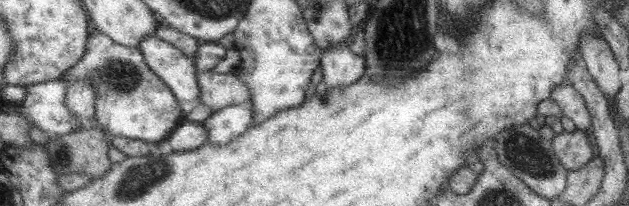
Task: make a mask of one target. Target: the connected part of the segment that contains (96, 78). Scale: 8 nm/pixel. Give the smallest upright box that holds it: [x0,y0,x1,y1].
[64,26,185,141]

